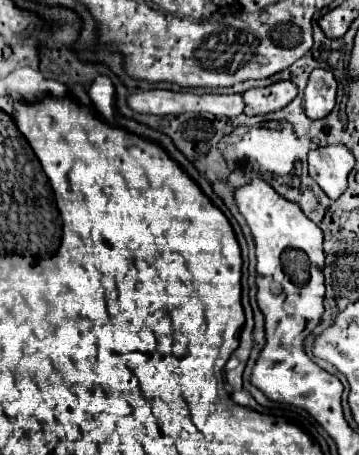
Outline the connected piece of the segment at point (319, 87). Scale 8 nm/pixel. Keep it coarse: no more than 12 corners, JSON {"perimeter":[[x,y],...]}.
{"perimeter":[[311,72],[303,96],[307,118],[321,120],[335,106],[333,72]]}

